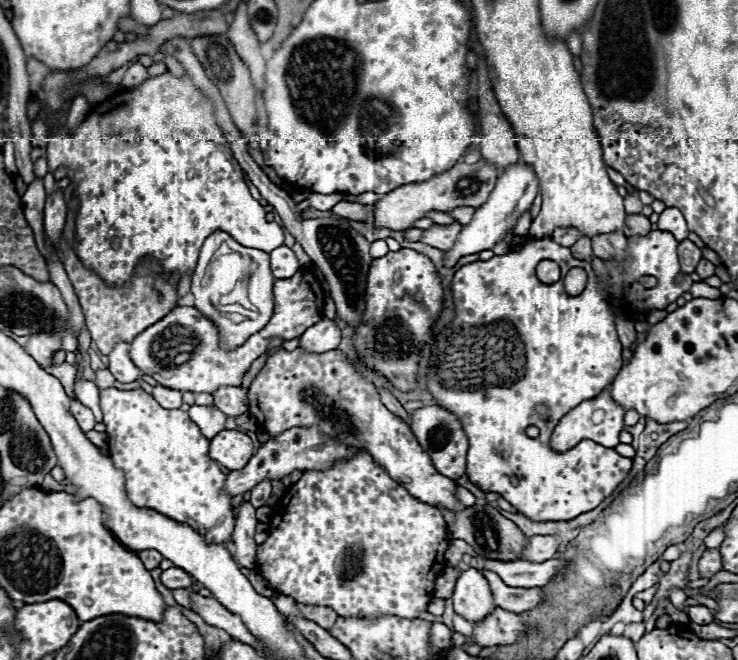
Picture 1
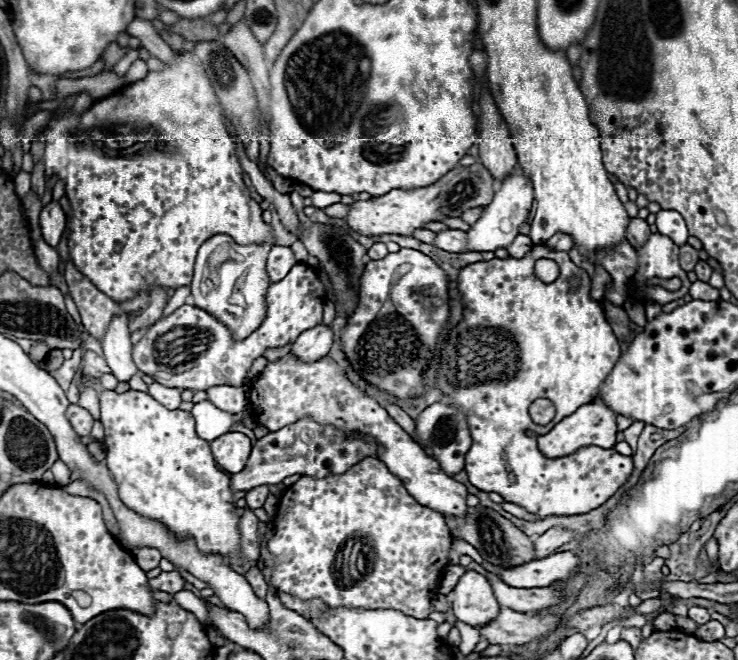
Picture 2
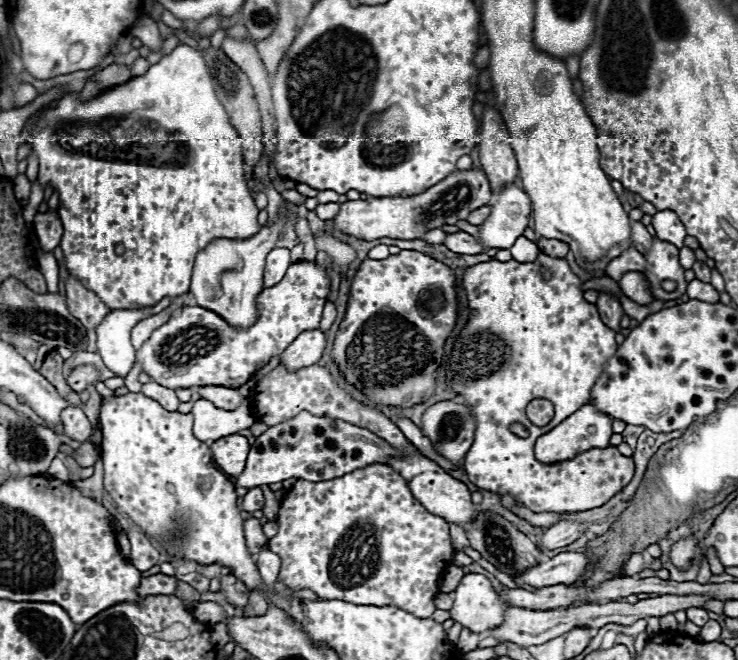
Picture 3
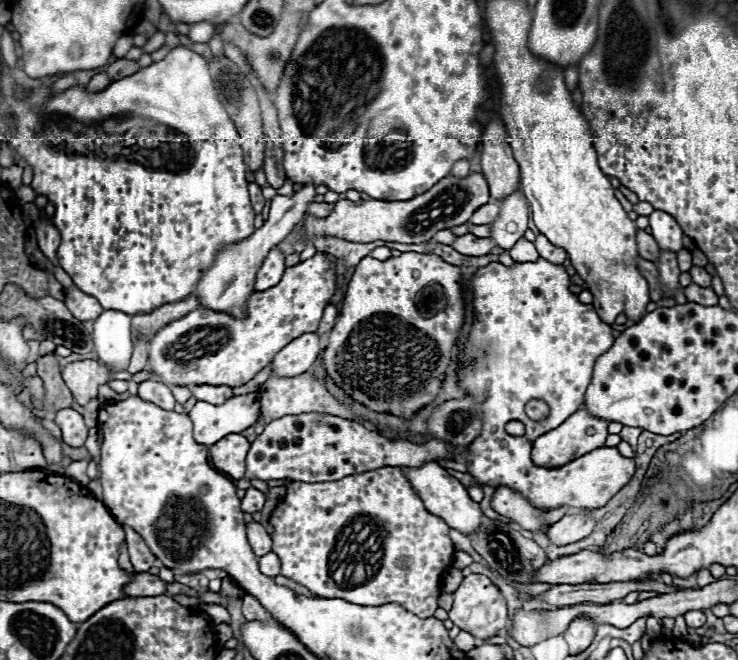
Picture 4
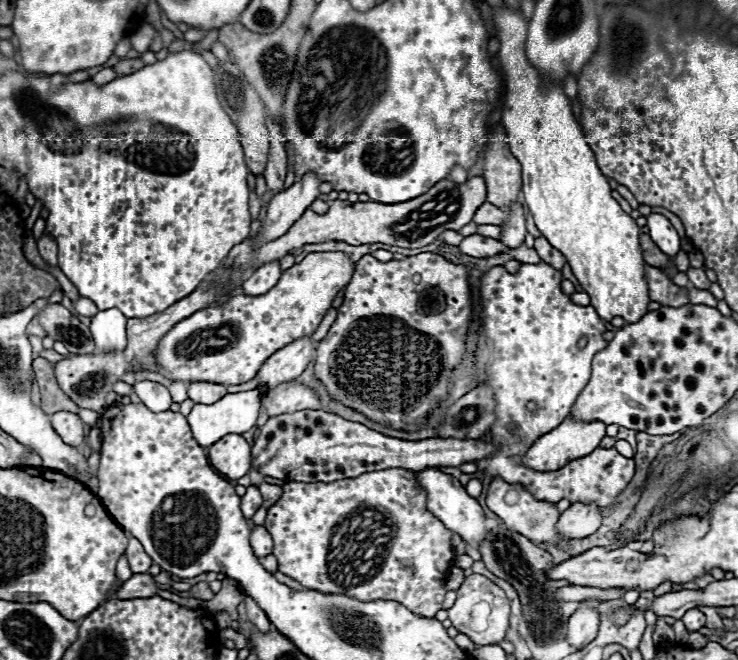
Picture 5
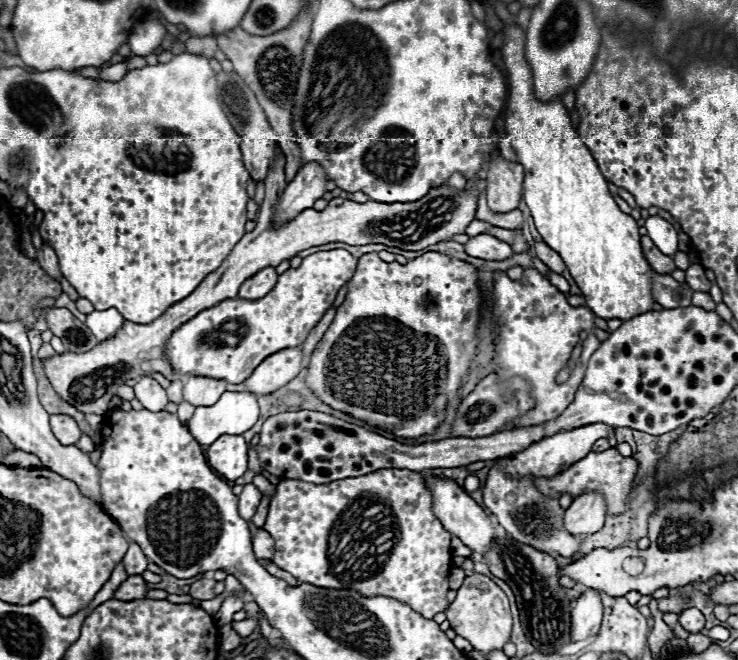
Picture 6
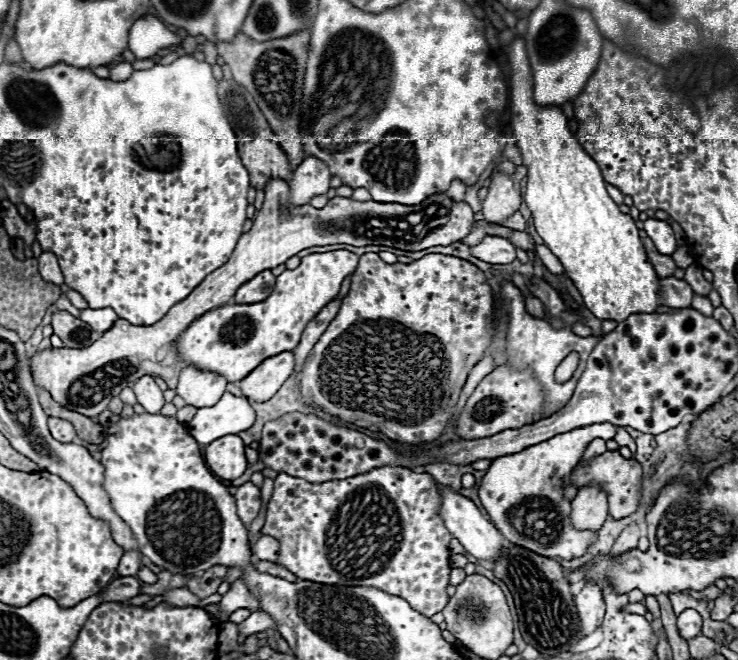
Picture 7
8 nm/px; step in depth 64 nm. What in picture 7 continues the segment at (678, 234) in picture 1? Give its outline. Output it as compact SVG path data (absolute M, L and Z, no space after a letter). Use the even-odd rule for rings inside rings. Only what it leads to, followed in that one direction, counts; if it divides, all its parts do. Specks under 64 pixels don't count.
M648 218L644 222L644 230L648 232L648 236L652 238L652 242L656 244L658 252L660 254L674 254L676 252L676 238L674 238L674 232L670 228L670 224L666 224L664 220L656 220L656 218Z

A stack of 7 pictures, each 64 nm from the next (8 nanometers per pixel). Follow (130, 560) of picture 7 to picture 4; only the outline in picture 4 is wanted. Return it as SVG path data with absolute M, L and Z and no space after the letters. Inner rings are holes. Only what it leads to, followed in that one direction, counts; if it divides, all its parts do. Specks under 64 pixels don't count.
M126 524L122 526L124 532L126 532L126 542L128 542L128 552L130 552L130 560L134 564L134 570L136 572L148 572L154 562L156 562L156 556L152 556L150 548L144 544L142 536L134 530L134 528L128 528Z

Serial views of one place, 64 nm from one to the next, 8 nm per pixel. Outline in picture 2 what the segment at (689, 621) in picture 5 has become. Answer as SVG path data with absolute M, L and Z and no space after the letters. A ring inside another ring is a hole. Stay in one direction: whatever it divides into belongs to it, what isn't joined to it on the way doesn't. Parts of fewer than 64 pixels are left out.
M692 606L688 612L688 618L692 618L696 624L706 624L706 622L710 622L710 610L706 610L702 606Z

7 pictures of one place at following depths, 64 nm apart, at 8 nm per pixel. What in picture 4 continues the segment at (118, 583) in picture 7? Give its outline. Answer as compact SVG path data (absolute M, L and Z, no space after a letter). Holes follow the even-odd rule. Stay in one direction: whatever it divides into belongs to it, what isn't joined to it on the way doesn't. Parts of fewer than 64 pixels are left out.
M142 572L142 574L136 574L136 578L124 588L126 596L160 596L160 594L166 594L168 590L168 582L160 580L160 576L154 576L154 574L148 574L148 572Z

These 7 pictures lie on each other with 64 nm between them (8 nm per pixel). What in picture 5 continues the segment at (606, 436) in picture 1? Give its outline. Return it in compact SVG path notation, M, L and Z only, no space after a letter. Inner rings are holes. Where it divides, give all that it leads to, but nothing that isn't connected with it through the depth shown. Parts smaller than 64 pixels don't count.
M566 418L558 428L540 436L530 446L530 450L524 456L524 464L532 470L538 470L538 472L550 472L550 470L562 468L566 462L578 460L580 456L586 456L588 452L596 450L604 436L606 436L606 424L600 424L596 420L594 422L584 422L584 420L568 420Z

